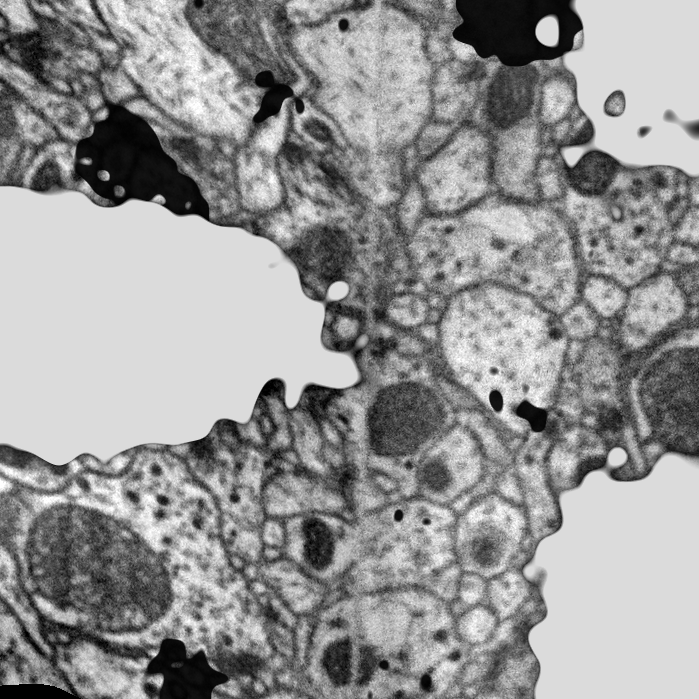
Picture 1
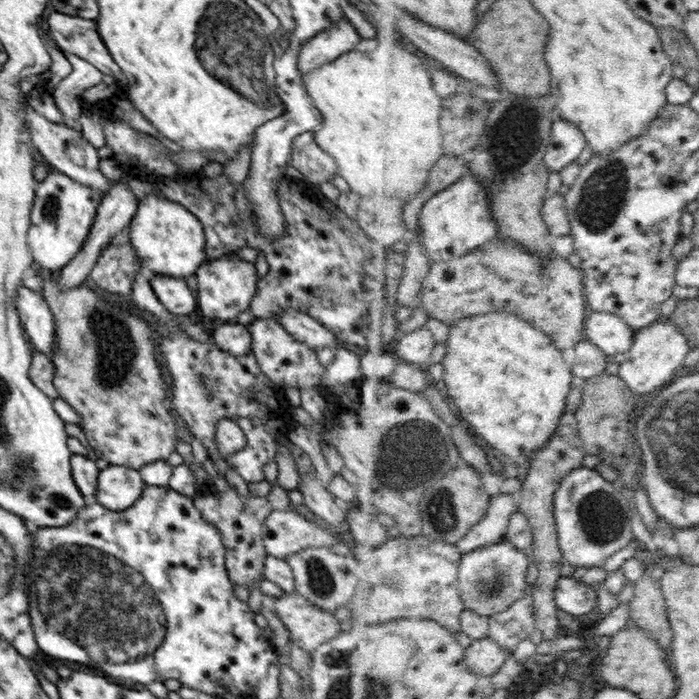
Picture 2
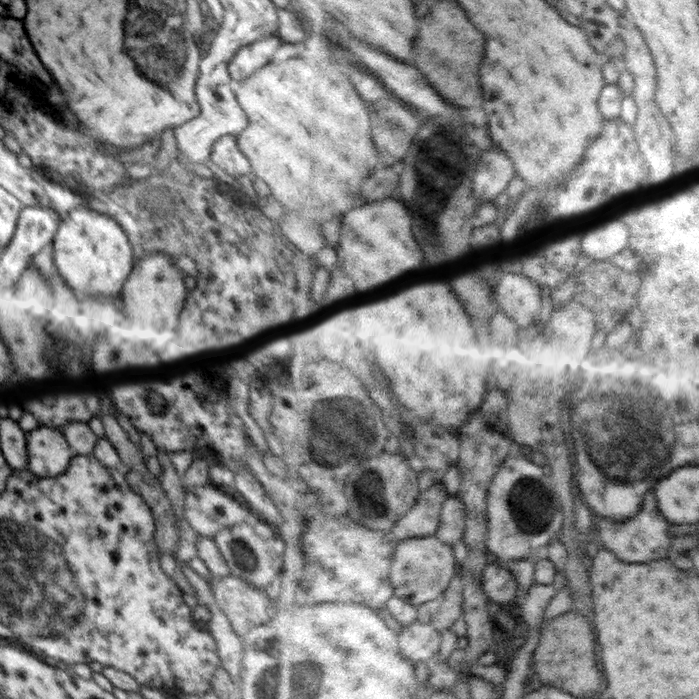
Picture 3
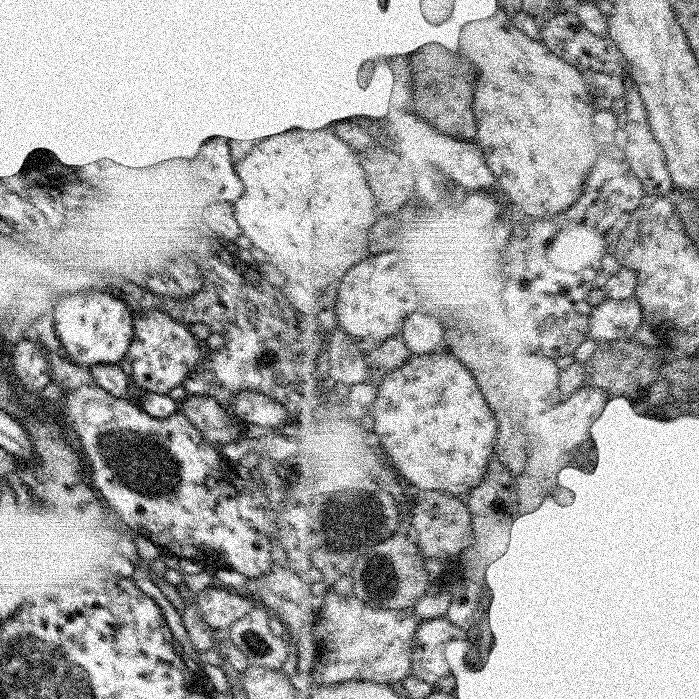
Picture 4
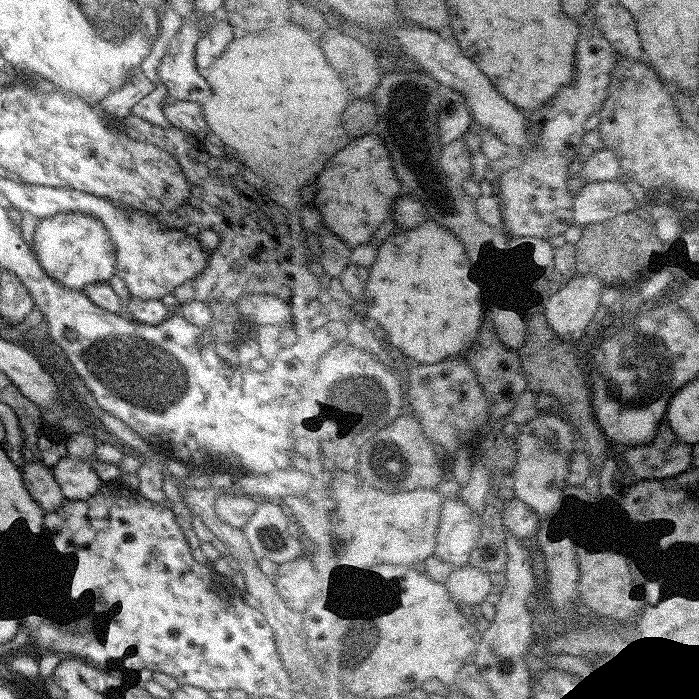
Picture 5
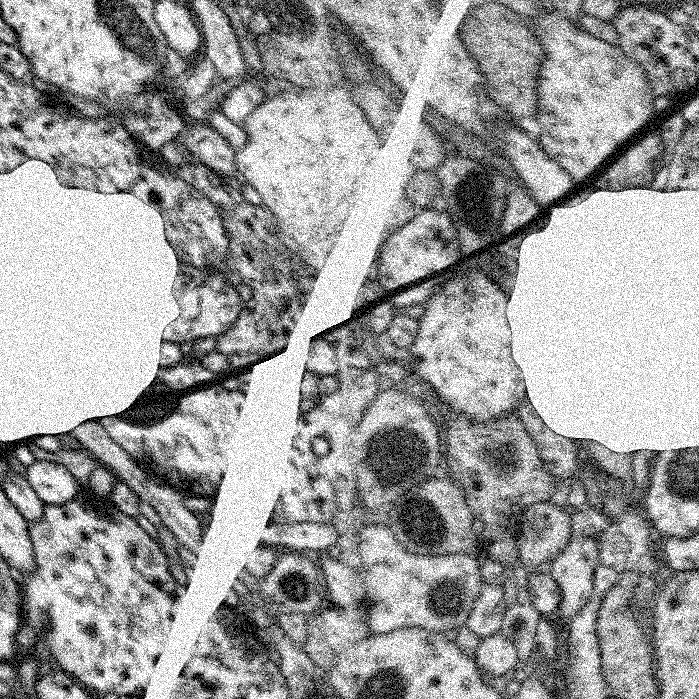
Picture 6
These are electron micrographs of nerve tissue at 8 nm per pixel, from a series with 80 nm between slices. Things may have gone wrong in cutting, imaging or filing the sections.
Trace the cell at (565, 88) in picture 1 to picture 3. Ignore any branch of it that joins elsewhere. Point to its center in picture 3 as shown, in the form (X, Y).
(497, 169)

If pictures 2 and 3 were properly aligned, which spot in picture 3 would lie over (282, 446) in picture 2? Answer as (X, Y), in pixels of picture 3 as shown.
(208, 414)

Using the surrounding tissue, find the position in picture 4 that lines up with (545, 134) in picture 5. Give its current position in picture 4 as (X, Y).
(562, 252)

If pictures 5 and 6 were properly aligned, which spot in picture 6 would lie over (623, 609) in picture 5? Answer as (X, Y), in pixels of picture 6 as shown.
(639, 697)

